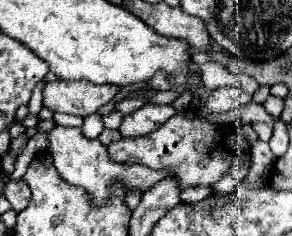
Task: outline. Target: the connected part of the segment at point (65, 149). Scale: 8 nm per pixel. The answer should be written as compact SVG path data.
M56 126L54 130L48 132L48 138L50 138L50 154L52 154L52 160L54 160L54 166L56 166L58 174L68 184L84 188L86 194L90 196L90 204L94 208L100 208L102 204L106 204L112 198L112 194L116 192L114 184L120 184L118 188L122 188L124 192L130 192L130 190L146 192L148 188L152 188L156 182L160 182L166 176L164 172L156 172L156 170L150 170L146 166L112 162L108 158L106 146L102 146L100 140L84 138L82 132L80 132L80 128Z

